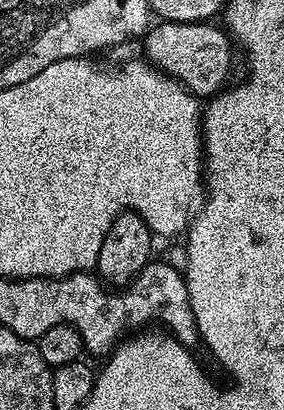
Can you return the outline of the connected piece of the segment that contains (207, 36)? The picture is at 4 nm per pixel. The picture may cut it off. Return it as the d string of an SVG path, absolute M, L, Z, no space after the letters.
M158 21L144 35L144 57L157 69L177 79L198 99L208 100L230 81L228 78L233 70L233 50L235 54L235 46L228 33L220 25L213 25L217 24Z

